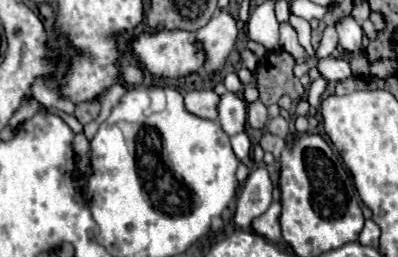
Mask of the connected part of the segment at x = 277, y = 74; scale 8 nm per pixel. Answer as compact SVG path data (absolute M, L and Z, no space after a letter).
M288 53L264 55L254 77L258 83L258 91L262 95L260 101L266 107L272 103L278 103L278 99L282 95L288 95L292 101L302 99L302 83L292 73L294 65L296 65L296 61Z

